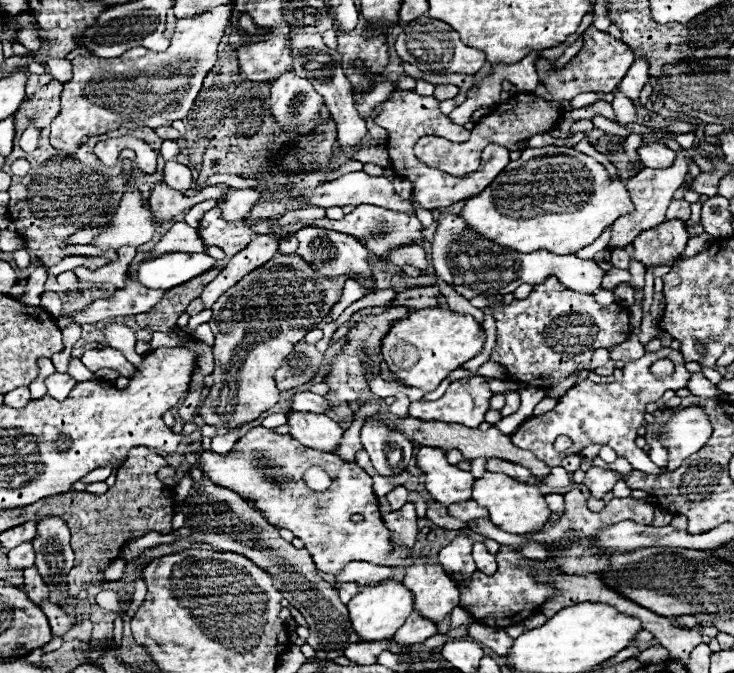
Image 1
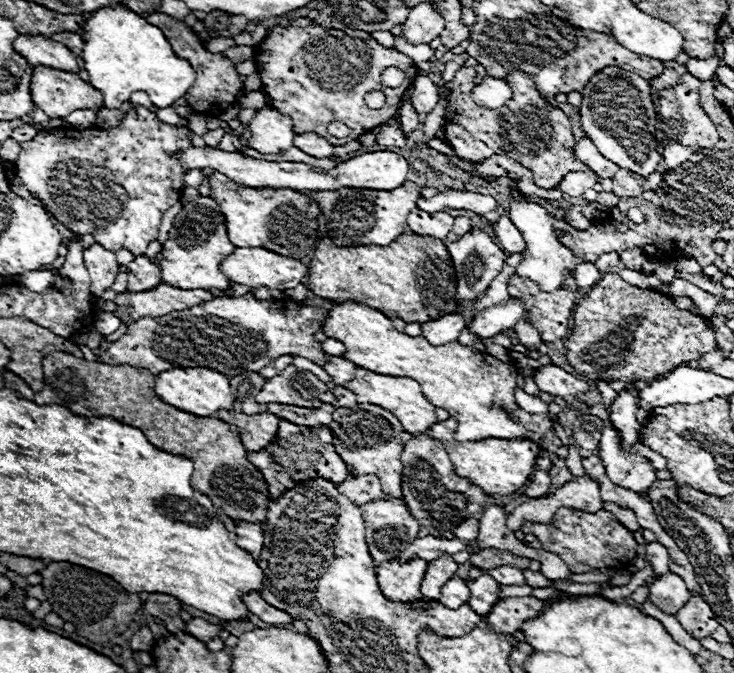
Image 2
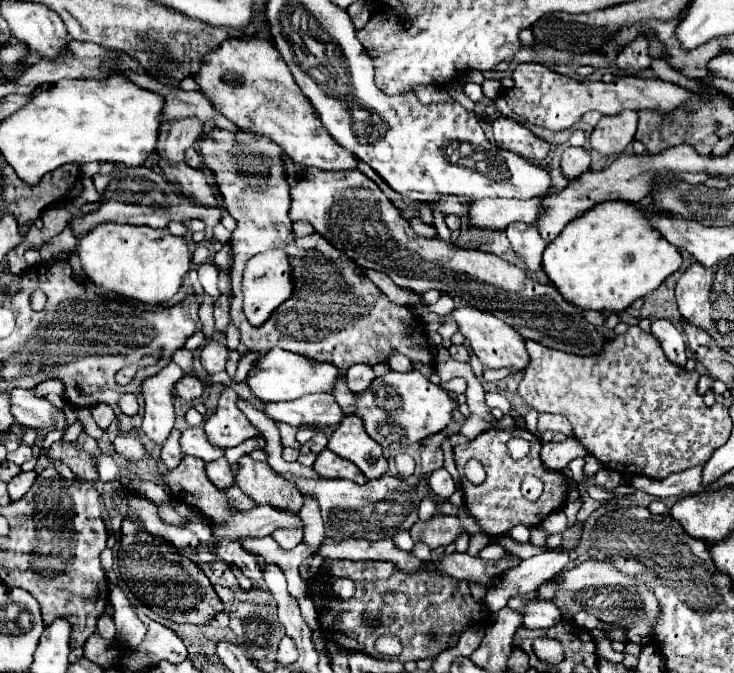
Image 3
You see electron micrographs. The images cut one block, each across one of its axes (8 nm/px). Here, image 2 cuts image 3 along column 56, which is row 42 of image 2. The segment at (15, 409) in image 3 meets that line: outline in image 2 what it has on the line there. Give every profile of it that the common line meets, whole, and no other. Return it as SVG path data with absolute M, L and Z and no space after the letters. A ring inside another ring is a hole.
M422 2L414 6L408 20L402 24L402 36L410 44L430 44L444 30L444 18L434 8L432 2Z

